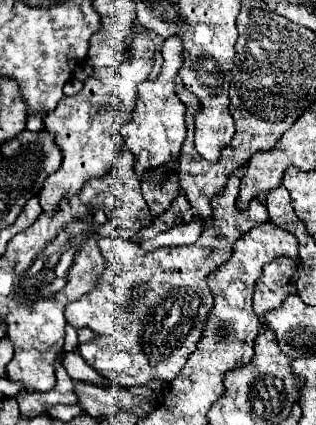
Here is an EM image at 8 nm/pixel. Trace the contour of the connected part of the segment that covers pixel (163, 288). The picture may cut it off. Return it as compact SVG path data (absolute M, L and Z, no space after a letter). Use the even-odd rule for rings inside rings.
M243 168L231 174L227 186L213 198L213 214L211 222L207 222L209 228L205 228L191 246L169 246L147 252L139 248L139 244L121 238L109 236L99 240L99 250L105 258L101 282L83 298L69 302L65 318L73 326L74 322L82 322L85 328L101 334L97 340L81 344L79 354L85 362L93 362L93 368L99 370L103 378L117 380L119 386L131 388L153 380L171 382L185 366L213 306L207 276L231 258L233 244L241 234L269 220L265 204L257 198L253 198L247 210L237 208L241 176ZM141 284L149 284L149 290L143 298L133 300L133 290Z

